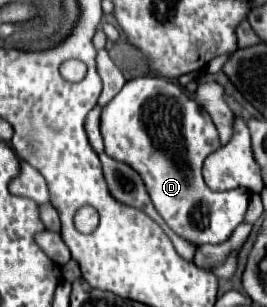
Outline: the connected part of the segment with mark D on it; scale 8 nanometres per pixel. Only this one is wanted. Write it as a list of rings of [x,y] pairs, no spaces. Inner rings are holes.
[[[161,76],[129,80],[103,108],[101,134],[105,140],[105,154],[129,164],[143,178],[155,210],[181,238],[195,246],[221,244],[243,222],[249,190],[235,188],[213,192],[207,188],[201,168],[203,160],[221,148],[219,132],[207,110],[189,98],[177,82]]]

